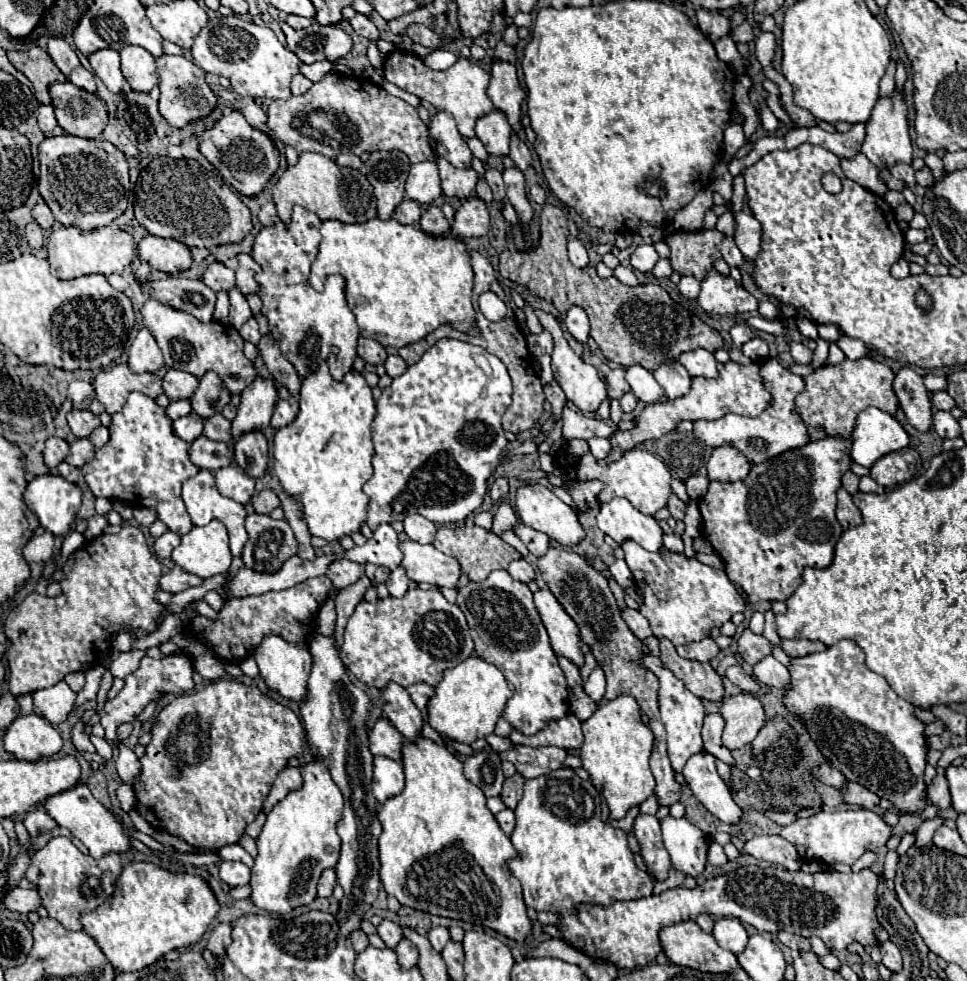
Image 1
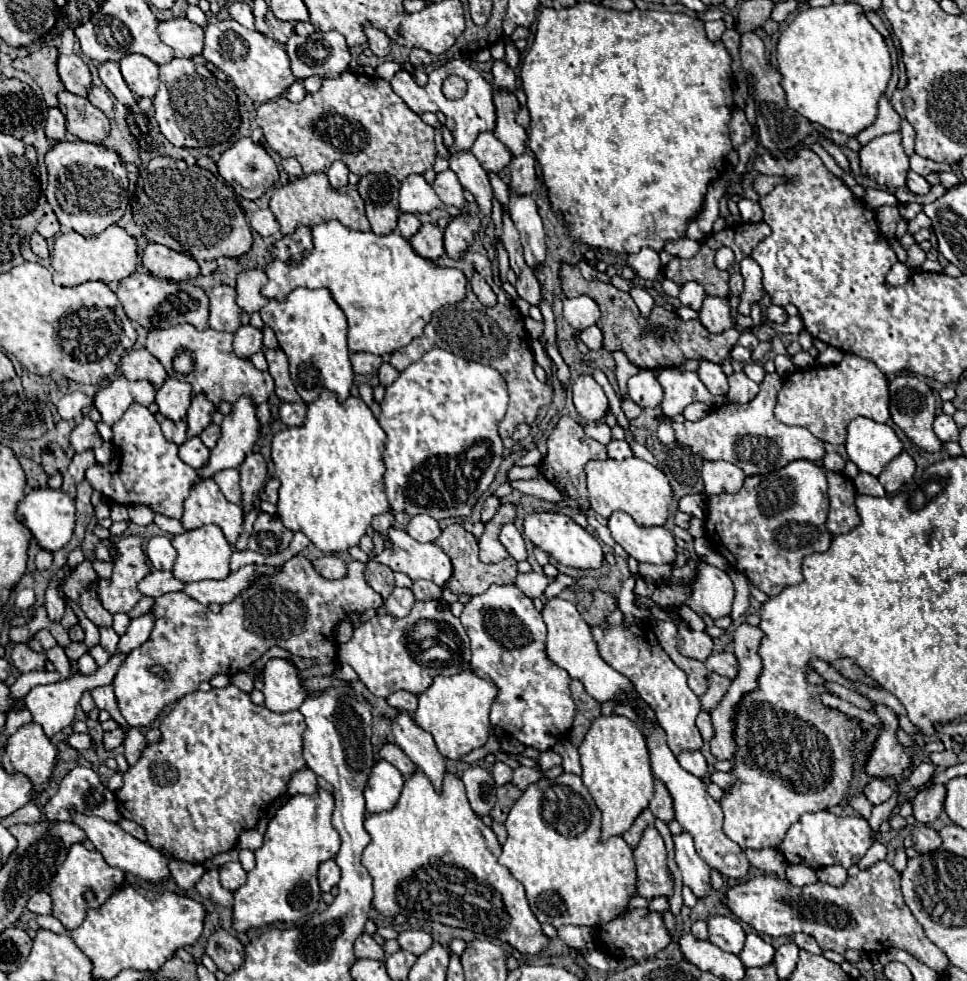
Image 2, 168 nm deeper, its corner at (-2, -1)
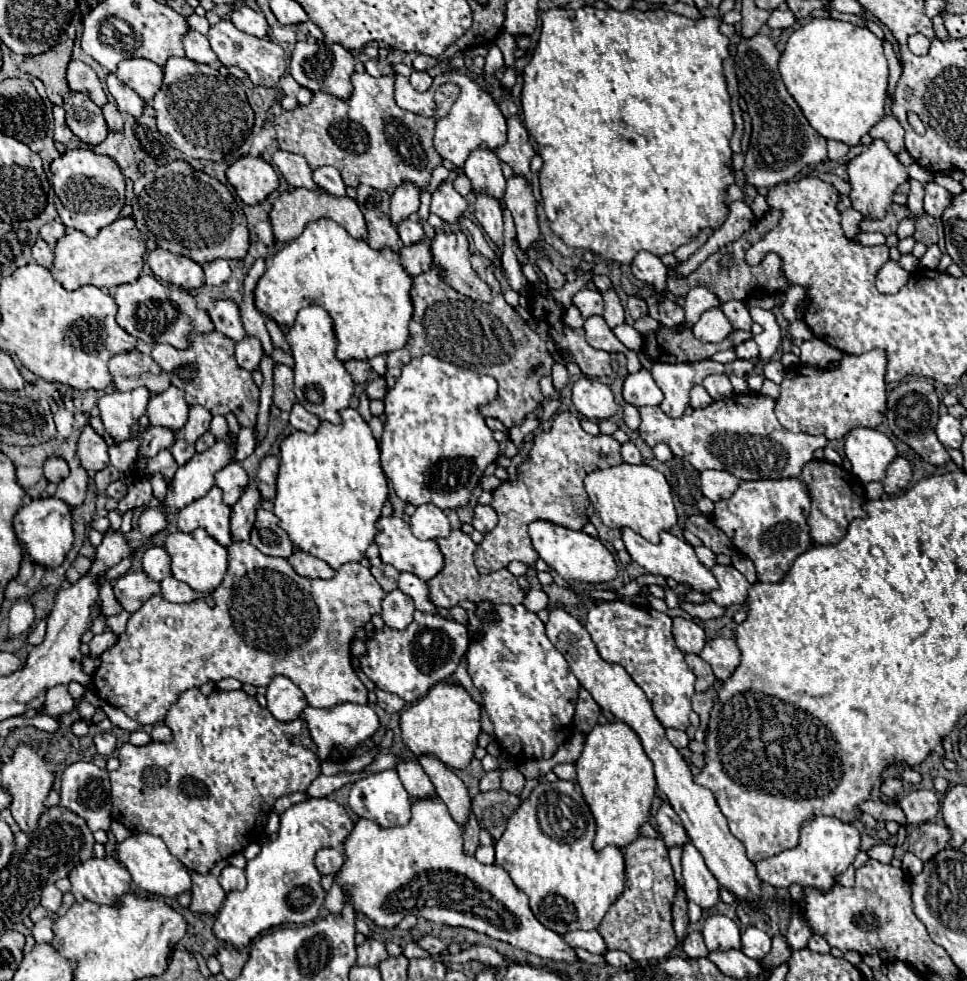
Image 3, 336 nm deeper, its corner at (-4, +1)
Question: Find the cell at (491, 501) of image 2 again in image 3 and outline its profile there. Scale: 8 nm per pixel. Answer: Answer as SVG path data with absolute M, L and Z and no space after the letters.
M477 505L473 515L473 529L479 533L489 533L497 525L497 513L489 505Z

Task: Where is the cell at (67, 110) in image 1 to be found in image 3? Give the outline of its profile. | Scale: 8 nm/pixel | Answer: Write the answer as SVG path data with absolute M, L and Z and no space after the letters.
M85 93L65 95L63 109L67 111L67 127L81 139L81 143L93 147L105 141L109 129L101 109Z

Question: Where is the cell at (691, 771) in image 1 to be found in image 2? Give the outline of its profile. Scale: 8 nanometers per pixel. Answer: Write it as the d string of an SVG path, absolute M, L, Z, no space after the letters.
M699 751L681 753L677 761L679 761L679 765L681 765L685 771L689 771L691 775L695 775L695 777L699 777L699 779L705 779L707 773L709 773L707 761L705 761L703 753L699 753Z

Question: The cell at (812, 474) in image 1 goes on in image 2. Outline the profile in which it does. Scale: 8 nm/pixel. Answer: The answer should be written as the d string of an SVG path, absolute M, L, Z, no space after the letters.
M809 459L791 461L787 467L779 471L771 471L767 475L751 475L745 479L745 485L739 493L723 493L711 495L707 499L707 519L705 533L713 551L721 553L737 571L745 573L745 577L769 597L779 595L785 587L801 583L801 561L811 553L823 553L831 545L831 531L827 531L827 469L821 463L811 463Z

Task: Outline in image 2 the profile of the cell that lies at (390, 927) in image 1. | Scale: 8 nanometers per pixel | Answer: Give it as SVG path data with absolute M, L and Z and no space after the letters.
M405 931L405 933L401 933L401 935L397 937L397 941L399 941L401 949L411 951L411 953L415 953L415 955L425 953L425 951L431 947L431 943L433 943L431 935L427 935L425 931Z

